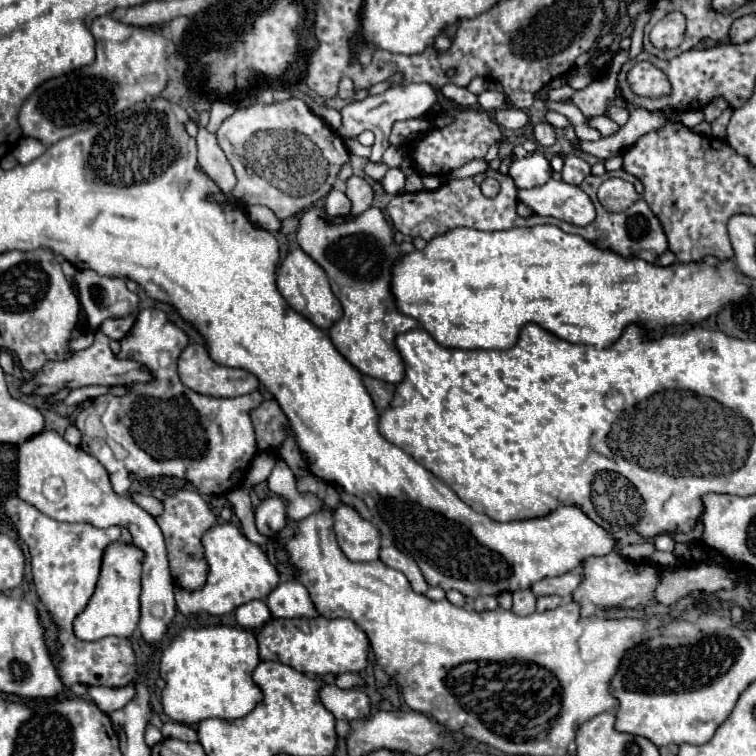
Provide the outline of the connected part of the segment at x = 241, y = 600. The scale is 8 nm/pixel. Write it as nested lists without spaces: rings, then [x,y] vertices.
[[[218,523],[210,527],[202,535],[202,545],[208,563],[206,585],[196,591],[188,591],[180,585],[174,587],[176,605],[184,615],[198,615],[198,613],[226,615],[252,599],[266,599],[268,593],[280,583],[280,575],[276,567],[268,561],[266,553],[258,545],[250,543],[232,523]]]

